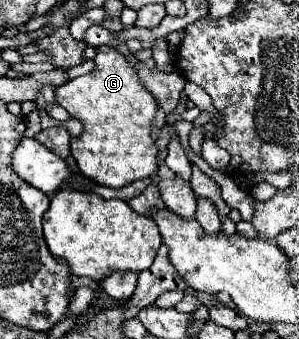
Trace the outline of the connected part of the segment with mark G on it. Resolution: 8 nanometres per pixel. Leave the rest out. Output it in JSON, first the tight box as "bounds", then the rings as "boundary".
{"bounds":[56,46,160,188],"boundary":[[[98,46],[98,54],[96,54],[94,62],[96,62],[96,68],[90,74],[72,78],[64,86],[56,88],[56,102],[60,106],[64,106],[70,116],[78,118],[84,124],[80,138],[70,140],[72,156],[82,172],[82,176],[86,176],[98,184],[110,186],[110,188],[122,188],[126,184],[132,184],[134,180],[152,176],[154,170],[158,170],[158,166],[160,166],[158,164],[158,146],[152,136],[154,116],[158,112],[158,106],[156,106],[156,98],[152,98],[152,94],[148,94],[148,90],[144,90],[144,84],[140,82],[136,68],[112,46]]]}

